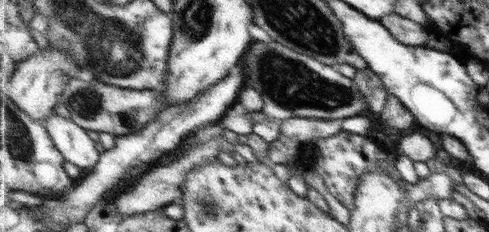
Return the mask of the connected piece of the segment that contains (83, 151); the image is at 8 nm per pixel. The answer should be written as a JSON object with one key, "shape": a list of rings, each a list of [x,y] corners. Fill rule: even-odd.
{"shape":[[[55,113],[43,124],[50,132],[56,146],[66,157],[67,162],[76,165],[81,171],[98,165],[101,154],[93,146],[95,141],[87,135],[84,127],[72,119],[65,119]]]}

